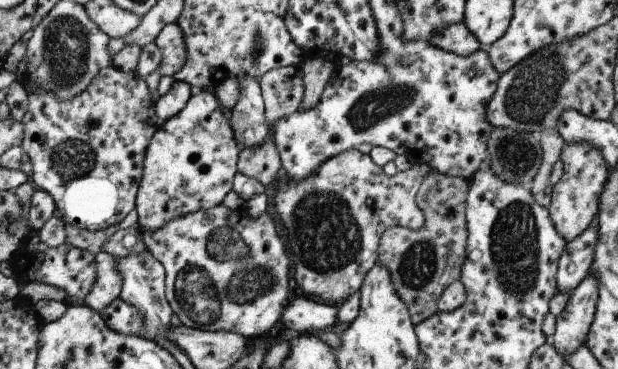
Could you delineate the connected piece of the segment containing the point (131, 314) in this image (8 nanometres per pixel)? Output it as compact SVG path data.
M117 297L101 312L105 326L124 335L136 335L143 326L143 316Z

